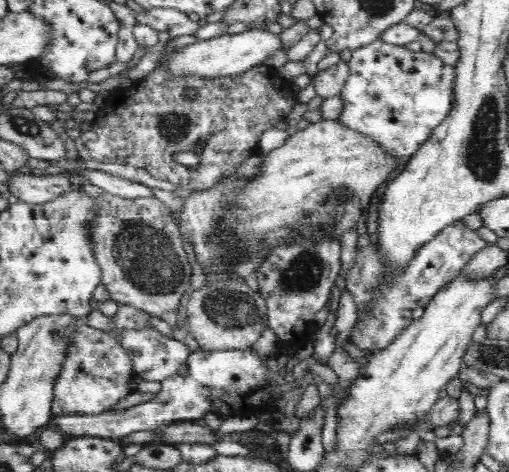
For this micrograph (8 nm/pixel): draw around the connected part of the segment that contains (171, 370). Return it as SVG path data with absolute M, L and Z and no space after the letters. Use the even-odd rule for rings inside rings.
M155 328L123 331L123 346L131 358L136 375L147 382L162 384L179 374L180 366L191 355L183 343L169 338Z

